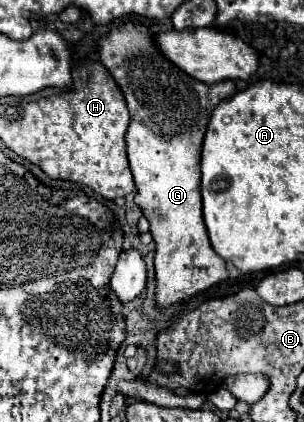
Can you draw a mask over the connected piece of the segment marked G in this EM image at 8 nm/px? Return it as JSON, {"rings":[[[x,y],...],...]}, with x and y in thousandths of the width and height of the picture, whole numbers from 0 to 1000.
{"rings":[[[405,55],[398,64],[359,73],[352,83],[326,88],[319,97],[319,130],[326,145],[359,164],[385,201],[398,206],[424,268],[431,291],[411,320],[418,334],[418,367],[431,410],[451,438],[444,481],[464,491],[470,509],[497,528],[497,557],[510,571],[510,647],[516,647],[516,718],[549,727],[589,713],[609,713],[635,704],[655,690],[688,685],[694,675],[740,666],[753,656],[740,618],[694,590],[681,543],[668,528],[661,505],[661,405],[655,405],[655,367],[661,367],[661,339],[674,320],[681,287],[694,277],[701,254],[766,225],[773,192],[734,192],[734,197],[661,197],[635,182],[622,182],[609,168],[576,159],[543,130],[530,130],[510,83],[490,64],[451,59],[451,55]]]}

